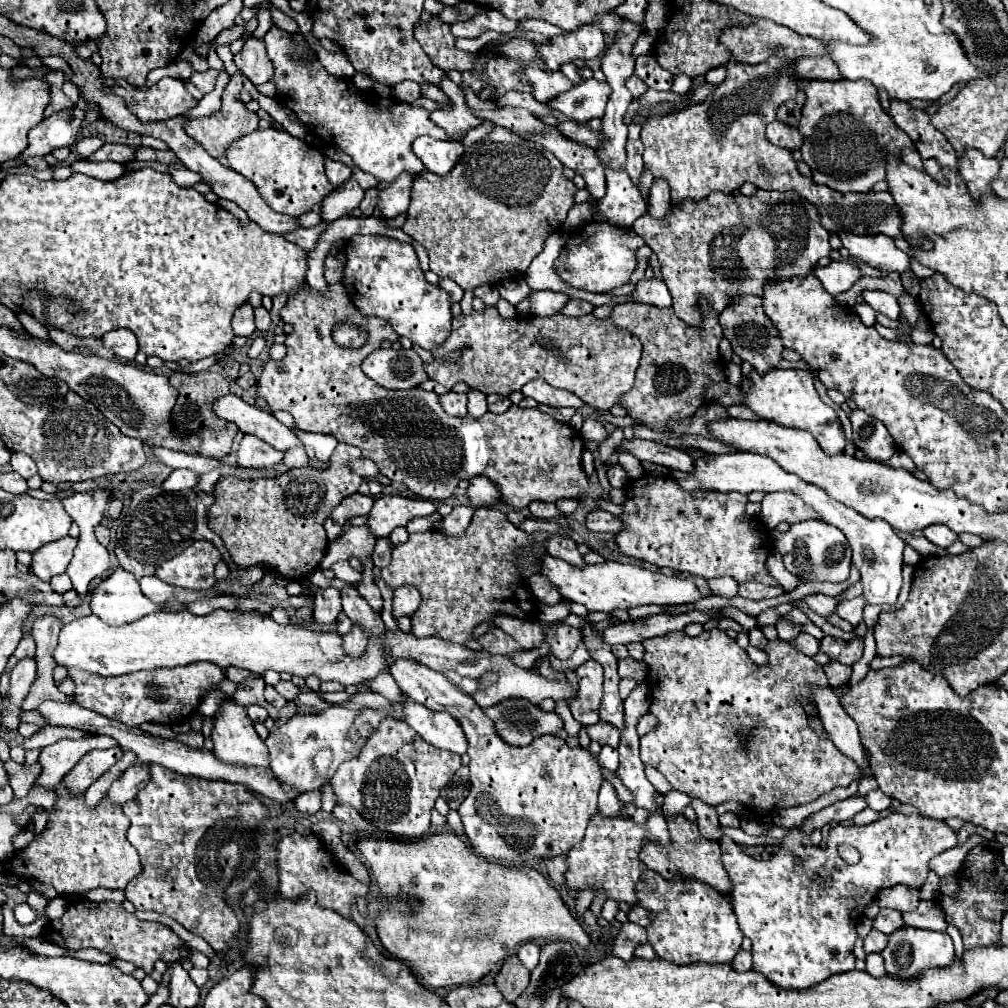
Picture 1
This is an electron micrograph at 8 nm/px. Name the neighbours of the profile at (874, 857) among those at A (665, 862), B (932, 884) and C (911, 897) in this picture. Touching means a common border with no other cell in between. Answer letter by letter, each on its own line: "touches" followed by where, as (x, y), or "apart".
A: touches (726, 869)
B: touches (925, 879)
C: touches (895, 885)

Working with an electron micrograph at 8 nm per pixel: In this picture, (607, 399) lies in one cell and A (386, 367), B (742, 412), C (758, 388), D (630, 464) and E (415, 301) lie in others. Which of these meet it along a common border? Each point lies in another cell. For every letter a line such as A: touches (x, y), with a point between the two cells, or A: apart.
A: touches (426, 371)
B: apart
C: apart
D: apart
E: touches (447, 338)

